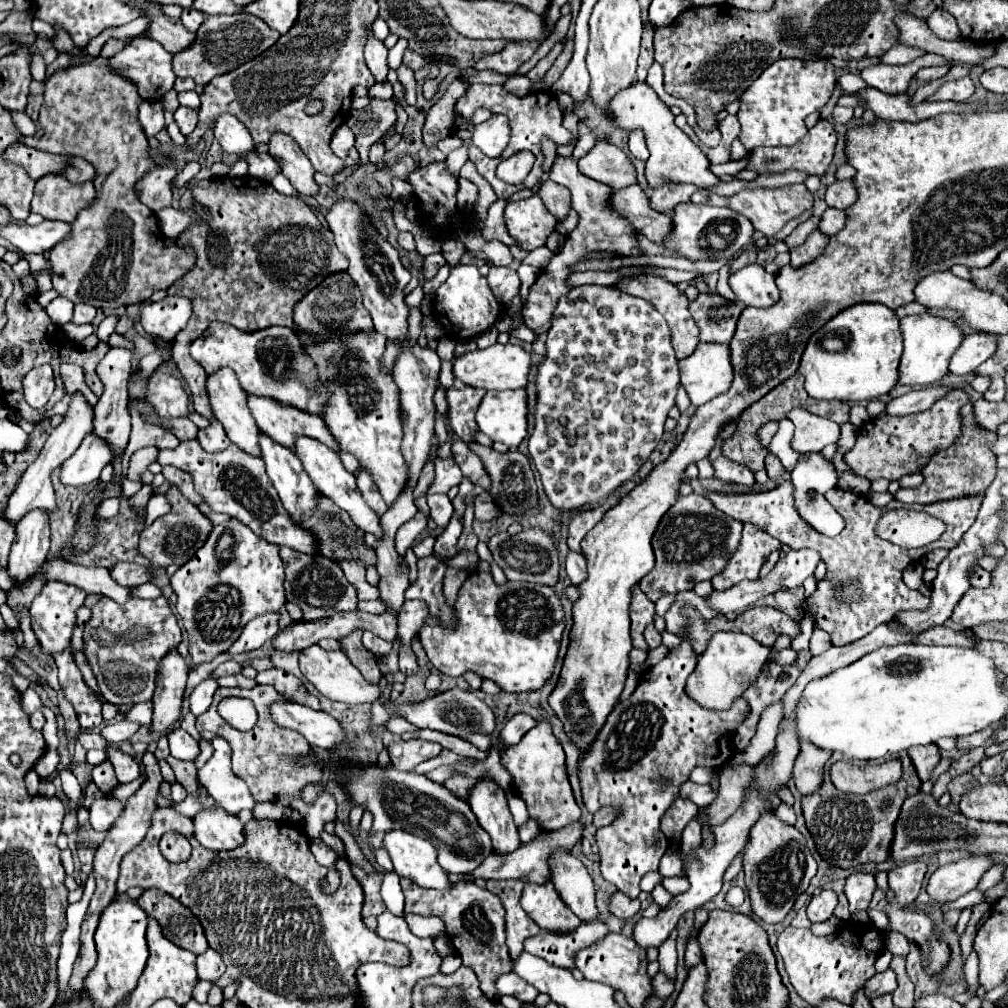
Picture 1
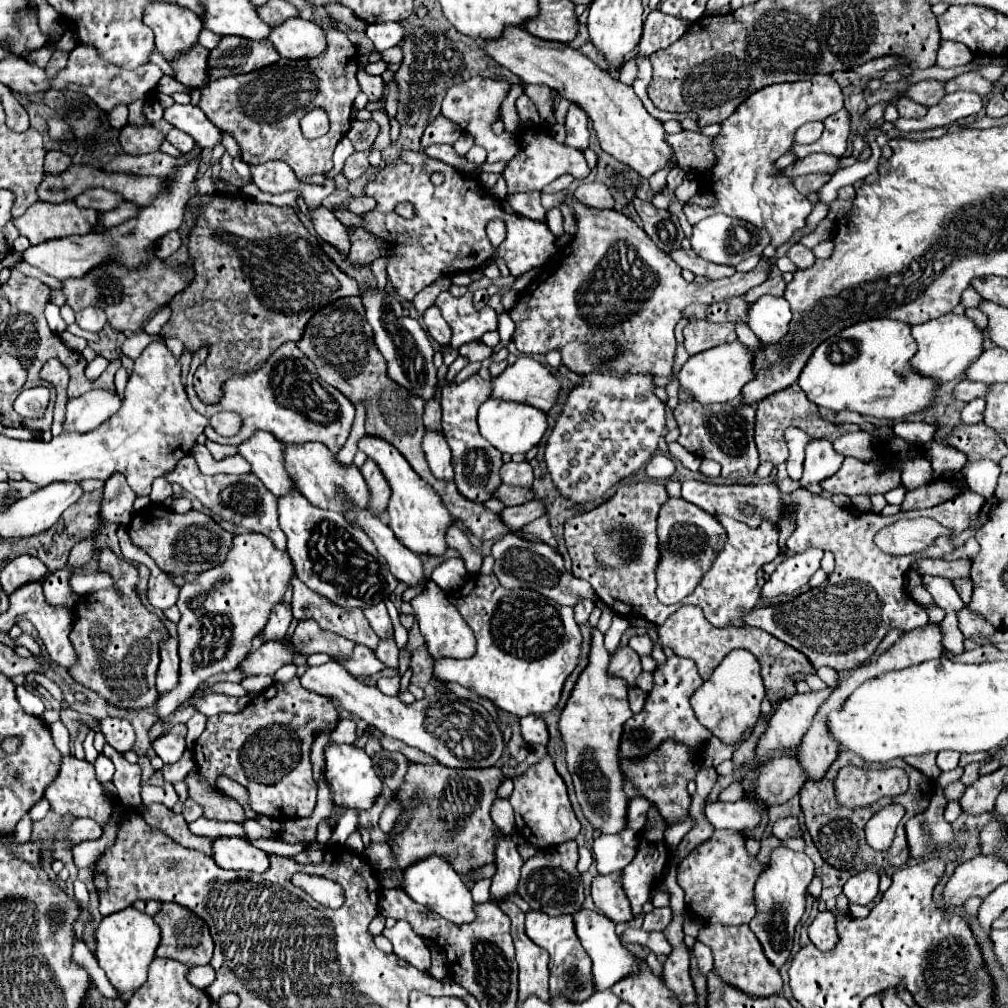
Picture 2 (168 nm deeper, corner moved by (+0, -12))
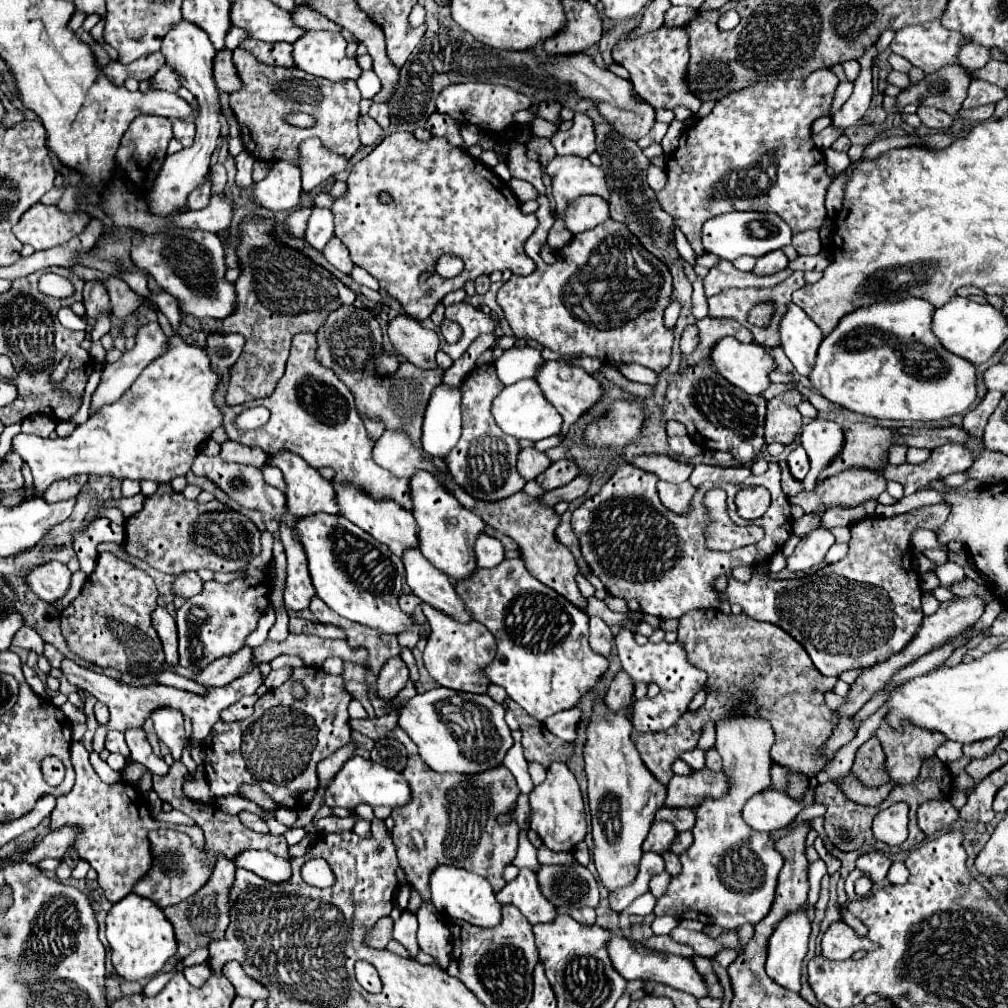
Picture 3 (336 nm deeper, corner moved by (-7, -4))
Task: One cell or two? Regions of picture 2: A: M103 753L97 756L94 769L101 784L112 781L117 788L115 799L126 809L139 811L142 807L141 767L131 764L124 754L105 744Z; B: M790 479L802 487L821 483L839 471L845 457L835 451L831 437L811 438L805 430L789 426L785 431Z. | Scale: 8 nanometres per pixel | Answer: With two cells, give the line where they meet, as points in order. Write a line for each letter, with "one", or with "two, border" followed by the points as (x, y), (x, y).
A: two, border (102, 754), (112, 762), (112, 780)
B: two, border (812, 438), (804, 447), (802, 475), (799, 481)

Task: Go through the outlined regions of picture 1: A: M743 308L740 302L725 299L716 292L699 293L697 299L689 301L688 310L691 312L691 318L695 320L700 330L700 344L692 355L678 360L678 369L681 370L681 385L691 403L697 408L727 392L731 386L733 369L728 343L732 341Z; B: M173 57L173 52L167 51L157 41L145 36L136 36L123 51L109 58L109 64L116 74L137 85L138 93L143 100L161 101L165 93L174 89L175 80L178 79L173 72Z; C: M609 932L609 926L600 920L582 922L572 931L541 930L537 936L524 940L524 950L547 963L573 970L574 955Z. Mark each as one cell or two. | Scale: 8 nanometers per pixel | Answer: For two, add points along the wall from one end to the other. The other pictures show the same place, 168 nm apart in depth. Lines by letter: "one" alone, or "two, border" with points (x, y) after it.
A: two, border (700, 342), (714, 342), (727, 344)
B: one
C: one

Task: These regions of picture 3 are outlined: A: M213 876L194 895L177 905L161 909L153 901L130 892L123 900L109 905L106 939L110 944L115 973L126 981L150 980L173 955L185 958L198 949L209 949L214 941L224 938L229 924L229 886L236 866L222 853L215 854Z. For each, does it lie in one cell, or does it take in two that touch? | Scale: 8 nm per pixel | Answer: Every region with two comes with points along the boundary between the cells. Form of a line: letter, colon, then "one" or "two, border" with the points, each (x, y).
A: two, border (163, 909), (162, 912), (173, 929), (176, 953)

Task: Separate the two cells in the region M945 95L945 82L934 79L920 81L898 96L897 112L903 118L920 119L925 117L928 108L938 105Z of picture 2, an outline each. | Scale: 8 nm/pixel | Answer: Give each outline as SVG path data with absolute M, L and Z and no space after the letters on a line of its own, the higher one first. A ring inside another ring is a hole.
M928 79L911 85L903 92L902 97L909 98L914 103L928 109L938 105L938 102L941 102L941 98L945 95L945 82Z
M900 95L898 96L896 108L899 116L907 119L920 119L921 117L925 117L925 114L928 112L924 106L918 105L909 100L909 98Z

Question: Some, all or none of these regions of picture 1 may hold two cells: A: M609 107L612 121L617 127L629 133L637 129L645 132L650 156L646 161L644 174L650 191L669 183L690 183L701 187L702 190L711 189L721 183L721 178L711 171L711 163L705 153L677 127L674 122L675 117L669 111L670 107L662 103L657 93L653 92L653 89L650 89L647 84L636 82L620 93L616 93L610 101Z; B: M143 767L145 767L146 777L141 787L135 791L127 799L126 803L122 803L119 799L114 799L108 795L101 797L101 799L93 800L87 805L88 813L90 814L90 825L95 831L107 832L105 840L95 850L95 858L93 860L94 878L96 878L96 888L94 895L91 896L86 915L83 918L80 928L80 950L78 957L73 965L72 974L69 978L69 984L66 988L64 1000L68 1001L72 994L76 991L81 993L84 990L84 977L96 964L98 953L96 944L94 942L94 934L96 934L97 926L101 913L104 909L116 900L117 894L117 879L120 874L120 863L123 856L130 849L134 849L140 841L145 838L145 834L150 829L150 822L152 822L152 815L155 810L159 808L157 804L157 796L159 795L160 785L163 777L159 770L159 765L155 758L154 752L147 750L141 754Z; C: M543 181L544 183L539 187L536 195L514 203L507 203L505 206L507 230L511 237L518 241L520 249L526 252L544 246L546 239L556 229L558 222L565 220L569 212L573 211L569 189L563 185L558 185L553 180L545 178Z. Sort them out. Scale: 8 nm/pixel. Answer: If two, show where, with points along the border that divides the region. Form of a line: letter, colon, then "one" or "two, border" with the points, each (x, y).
A: one
B: two, border (125, 803), (124, 810), (107, 831)
C: two, border (536, 195), (556, 218), (557, 222)

